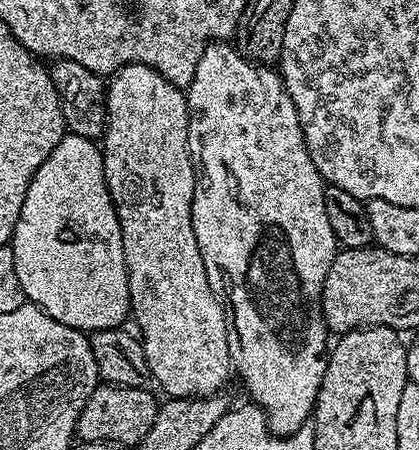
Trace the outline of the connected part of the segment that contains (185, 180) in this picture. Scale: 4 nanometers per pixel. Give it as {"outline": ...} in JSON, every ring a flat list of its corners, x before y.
{"outline":[[132,62,119,68,111,75,105,91,105,132,103,135,103,153,105,156,105,179,109,185,109,195,113,201,115,212,119,216,119,228,123,236,123,256,127,264,129,277,129,308,132,321,137,321,136,329,145,355,152,381,158,382,169,398,205,398,208,394,224,391,225,381,231,378,231,363,229,360,229,345,227,344,227,320,225,308,215,296,211,284,207,280,207,268,203,268,203,256,199,256,199,244,195,240,195,228,191,216,193,193,197,183,197,172,193,164,193,157,189,154,189,100,182,87,171,84,159,72,155,72,142,62]]}

